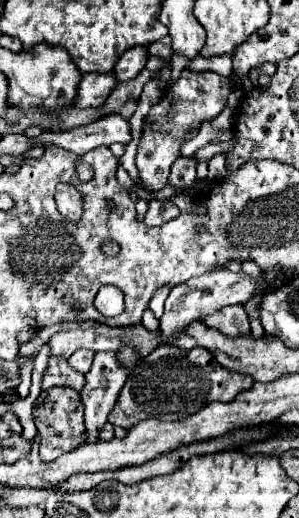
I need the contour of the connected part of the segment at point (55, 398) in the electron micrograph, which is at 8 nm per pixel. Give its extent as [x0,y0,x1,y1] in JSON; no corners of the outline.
[33,387,83,461]

